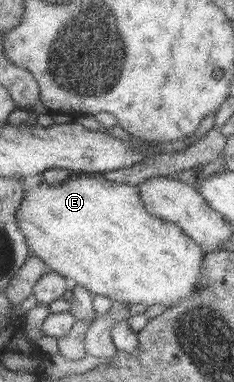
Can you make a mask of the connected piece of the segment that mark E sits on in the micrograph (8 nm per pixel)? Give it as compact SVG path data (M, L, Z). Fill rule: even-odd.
M95 173L73 174L65 182L60 182L56 185L43 182L29 192L26 192L16 217L18 218L19 228L22 229L23 234L26 236L27 244L32 249L33 254L42 258L50 266L50 270L58 272L67 278L74 279L77 285L88 288L96 295L107 295L112 300L117 299L129 304L142 303L147 306L162 304L167 308L172 308L179 301L188 299L197 289L204 285L202 264L207 252L203 250L202 245L195 242L178 224L163 220L147 212L138 186L133 184L110 181L107 177L103 177L102 174Z

